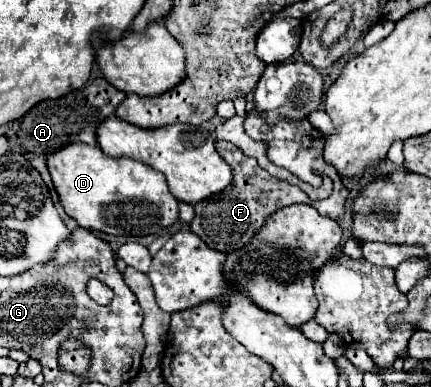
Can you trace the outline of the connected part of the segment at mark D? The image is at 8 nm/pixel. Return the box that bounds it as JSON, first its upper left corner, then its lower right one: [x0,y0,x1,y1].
[48,145,178,237]

